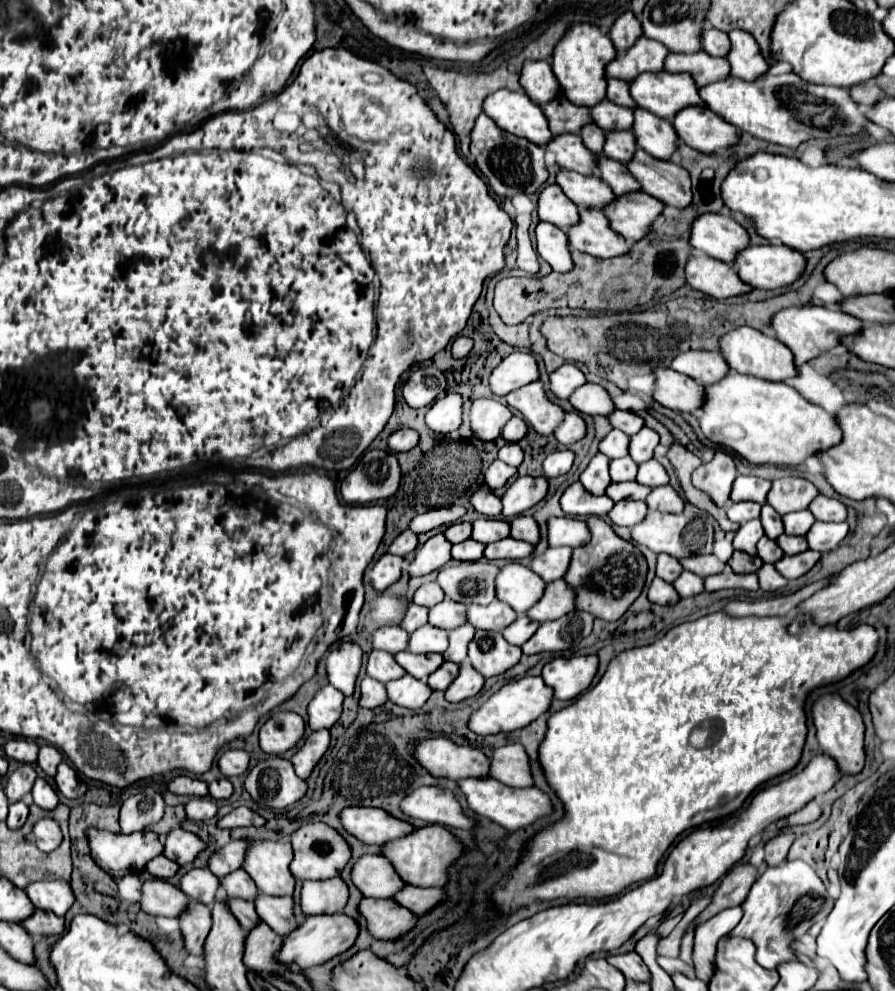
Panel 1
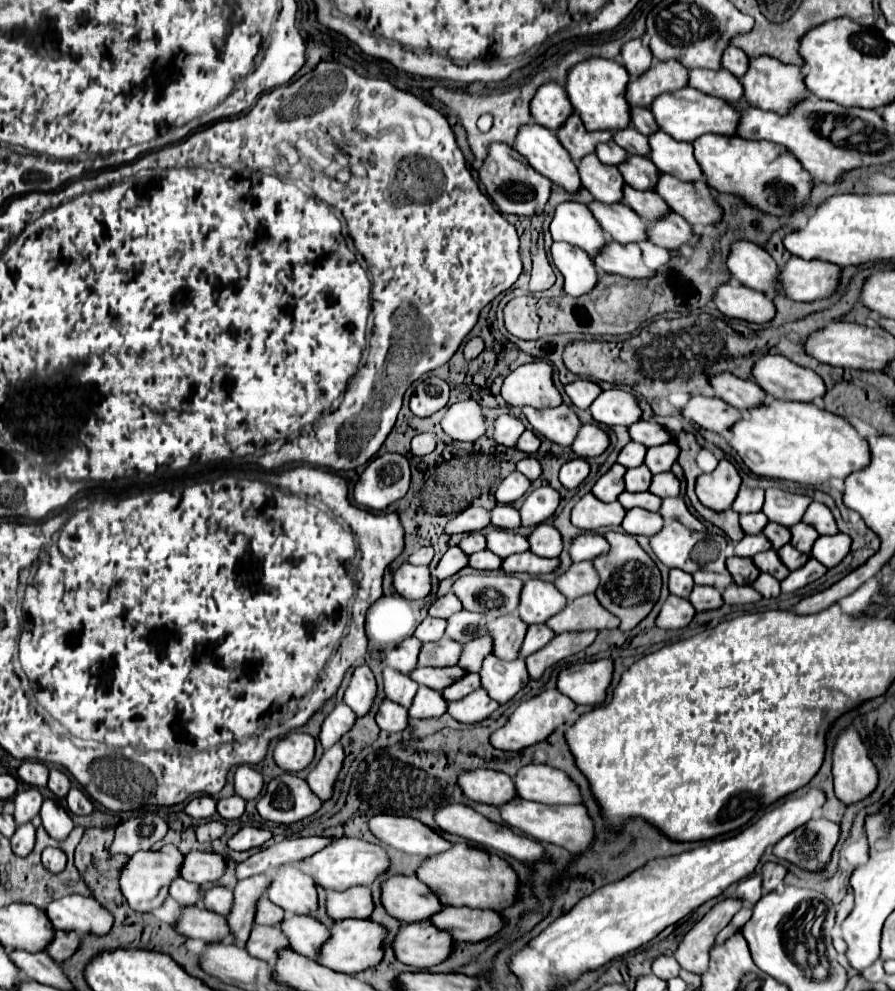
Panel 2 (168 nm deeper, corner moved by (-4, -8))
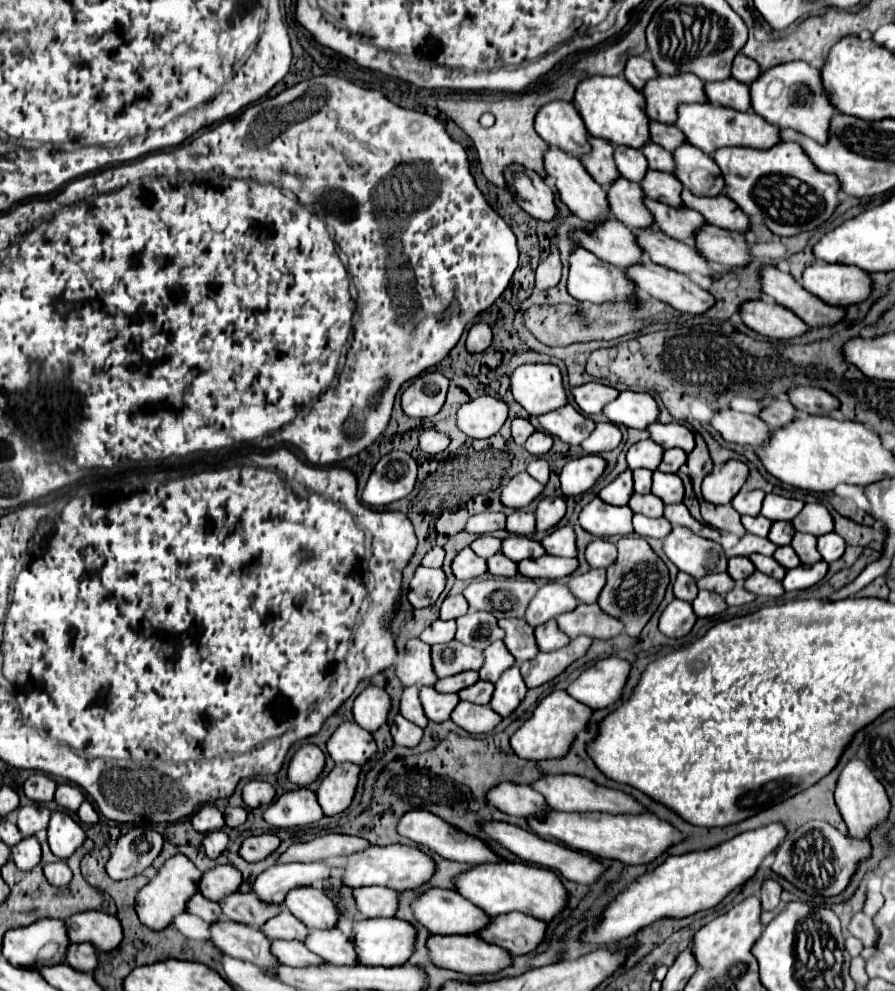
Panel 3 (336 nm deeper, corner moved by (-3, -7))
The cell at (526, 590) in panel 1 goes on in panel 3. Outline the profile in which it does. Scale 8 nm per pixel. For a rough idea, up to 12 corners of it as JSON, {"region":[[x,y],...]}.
{"region":[[545,583],[527,607],[525,621],[537,627],[579,601],[569,587]]}

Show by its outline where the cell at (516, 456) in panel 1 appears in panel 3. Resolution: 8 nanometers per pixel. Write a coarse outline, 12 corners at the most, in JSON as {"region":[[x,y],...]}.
{"region":[[533,459],[527,473],[547,485],[551,471],[547,461]]}

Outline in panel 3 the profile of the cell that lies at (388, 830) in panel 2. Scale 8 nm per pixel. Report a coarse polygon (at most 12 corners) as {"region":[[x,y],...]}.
{"region":[[429,811],[401,817],[399,835],[433,853],[481,865],[489,845]]}

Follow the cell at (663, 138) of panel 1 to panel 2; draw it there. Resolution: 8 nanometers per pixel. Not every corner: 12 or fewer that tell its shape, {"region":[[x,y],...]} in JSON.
{"region":[[666,132],[648,136],[660,172],[688,182],[702,174],[690,142]]}

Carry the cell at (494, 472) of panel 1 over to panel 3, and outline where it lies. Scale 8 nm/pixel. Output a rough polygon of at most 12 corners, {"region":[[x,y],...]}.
{"region":[[519,473],[503,489],[501,503],[523,509],[543,485]]}

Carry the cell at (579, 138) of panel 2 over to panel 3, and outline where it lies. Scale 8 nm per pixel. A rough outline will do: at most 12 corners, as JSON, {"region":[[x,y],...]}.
{"region":[[591,137],[591,153],[581,163],[609,189],[617,177],[613,145]]}

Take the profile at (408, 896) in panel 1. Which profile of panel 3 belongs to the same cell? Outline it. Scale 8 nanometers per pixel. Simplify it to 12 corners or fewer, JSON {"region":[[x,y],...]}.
{"region":[[507,913],[491,917],[479,937],[515,955],[533,953],[547,923]]}

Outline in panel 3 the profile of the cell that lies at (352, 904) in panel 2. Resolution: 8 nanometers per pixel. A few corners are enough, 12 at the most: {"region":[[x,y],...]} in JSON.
{"region":[[389,887],[355,889],[365,917],[395,917],[399,893]]}

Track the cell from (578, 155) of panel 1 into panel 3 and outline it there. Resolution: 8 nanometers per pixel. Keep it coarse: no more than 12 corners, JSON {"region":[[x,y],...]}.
{"region":[[625,177],[611,185],[609,205],[631,231],[655,223],[645,191]]}

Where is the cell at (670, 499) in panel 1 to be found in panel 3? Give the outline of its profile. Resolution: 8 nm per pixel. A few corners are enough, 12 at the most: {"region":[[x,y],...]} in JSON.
{"region":[[683,503],[665,505],[665,519],[671,525],[685,525],[693,533],[701,523],[691,517]]}

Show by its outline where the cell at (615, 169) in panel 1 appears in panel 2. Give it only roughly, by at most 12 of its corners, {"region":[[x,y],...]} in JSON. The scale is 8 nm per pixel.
{"region":[[624,184],[624,204],[644,222],[666,212],[668,204],[652,190]]}

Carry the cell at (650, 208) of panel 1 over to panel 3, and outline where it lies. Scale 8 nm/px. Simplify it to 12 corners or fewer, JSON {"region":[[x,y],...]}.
{"region":[[705,225],[689,243],[727,267],[751,263],[743,233]]}

